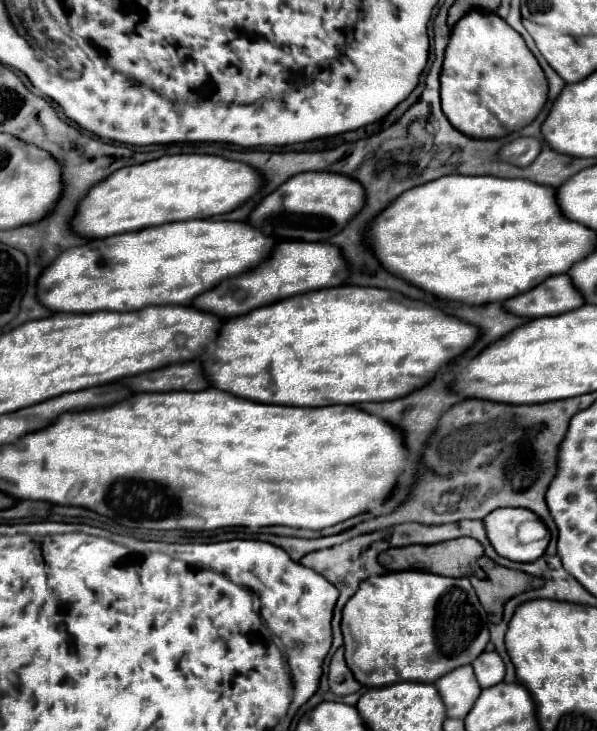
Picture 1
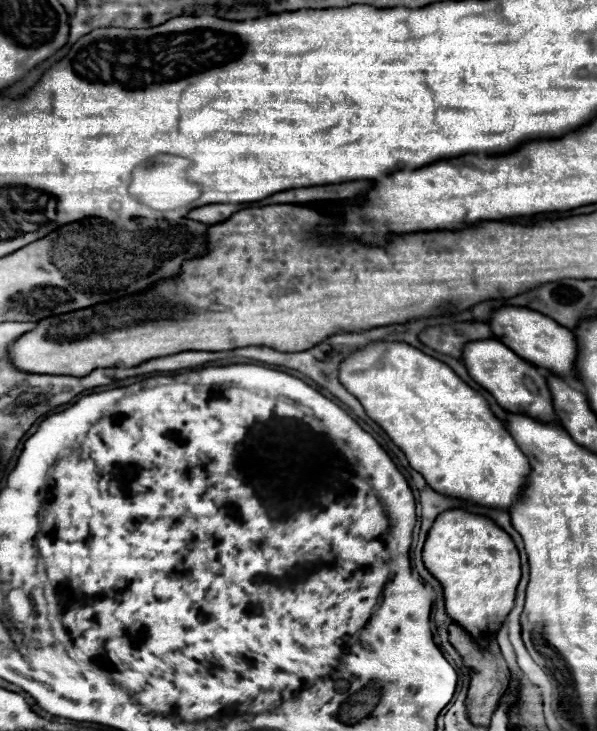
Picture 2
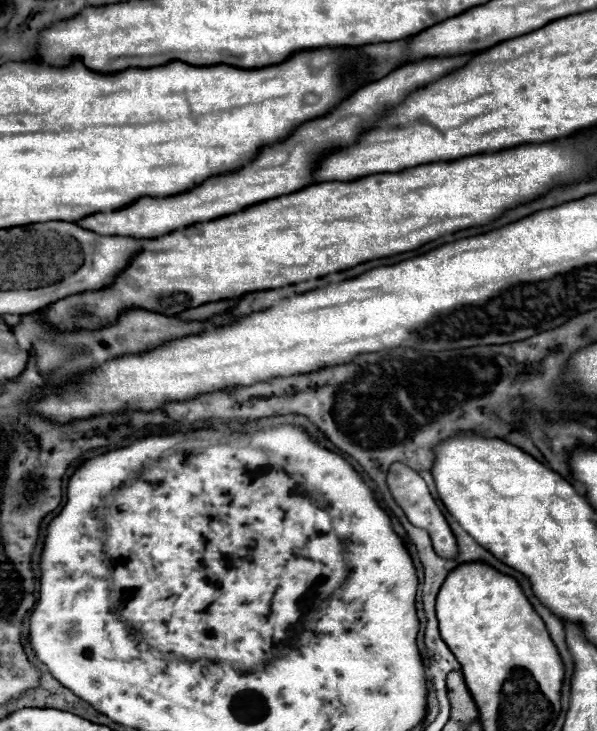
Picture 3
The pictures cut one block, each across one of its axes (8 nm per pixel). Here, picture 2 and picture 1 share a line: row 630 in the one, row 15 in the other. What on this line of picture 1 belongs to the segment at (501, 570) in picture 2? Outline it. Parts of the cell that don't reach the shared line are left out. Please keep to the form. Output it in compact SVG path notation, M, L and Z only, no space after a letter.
M470 10L452 30L440 74L446 118L472 138L502 138L528 126L548 100L548 80L524 38L498 14Z

